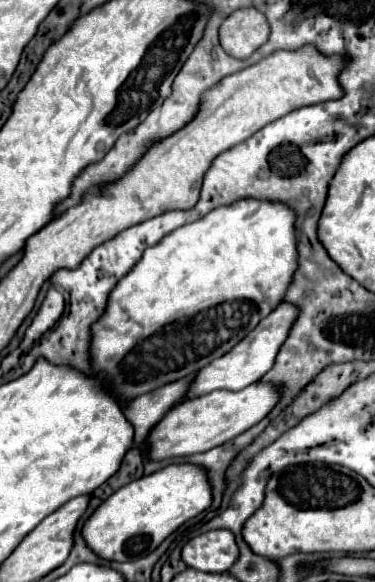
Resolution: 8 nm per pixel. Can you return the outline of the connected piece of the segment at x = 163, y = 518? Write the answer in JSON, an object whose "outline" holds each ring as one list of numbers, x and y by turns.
{"outline":[[173,463,115,491,85,523,83,537,103,559,131,561,131,553,147,555,155,551,177,527,203,513,211,501,207,469,193,463]]}

